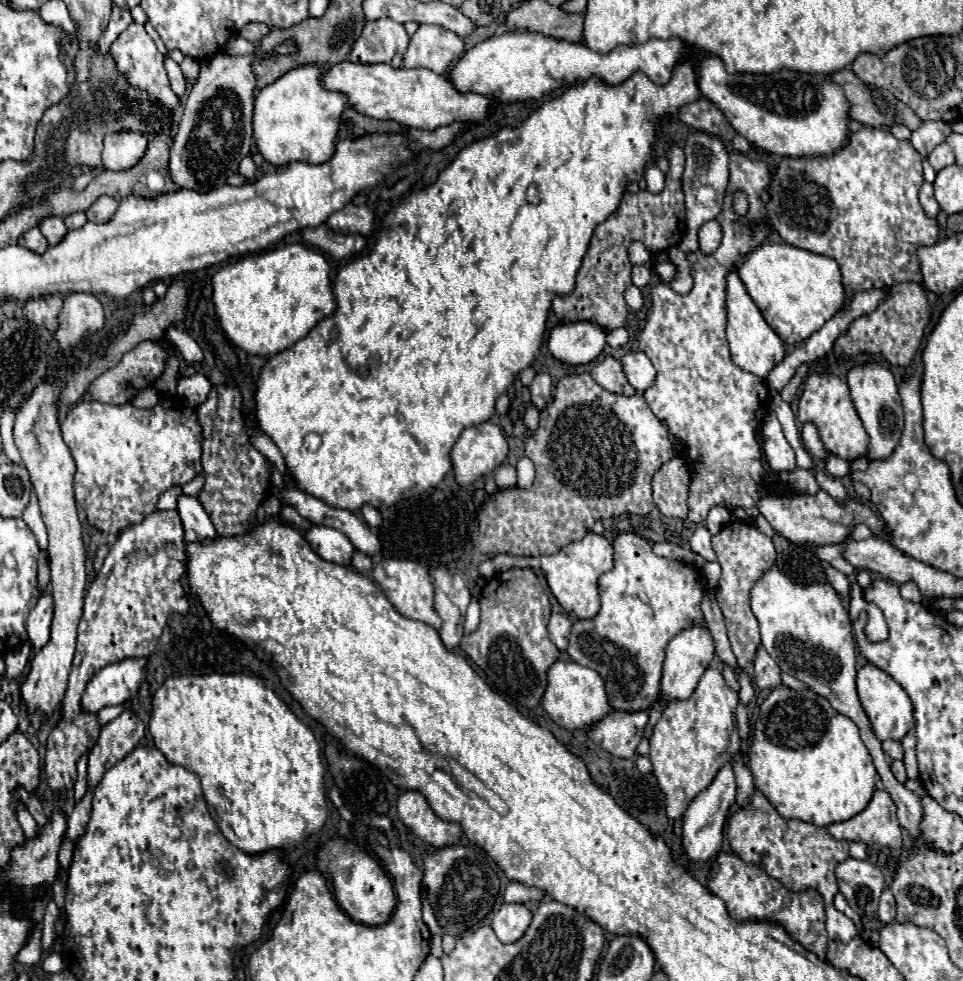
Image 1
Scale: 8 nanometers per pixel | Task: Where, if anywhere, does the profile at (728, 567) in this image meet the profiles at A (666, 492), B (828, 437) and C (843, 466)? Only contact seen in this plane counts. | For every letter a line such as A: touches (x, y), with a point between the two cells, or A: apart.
A: apart
B: apart
C: apart

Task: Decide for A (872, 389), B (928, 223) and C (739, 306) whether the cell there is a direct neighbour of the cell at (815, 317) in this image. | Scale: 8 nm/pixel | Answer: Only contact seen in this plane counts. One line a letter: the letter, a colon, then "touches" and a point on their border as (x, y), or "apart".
A: apart
B: touches (820, 255)
C: touches (759, 308)

